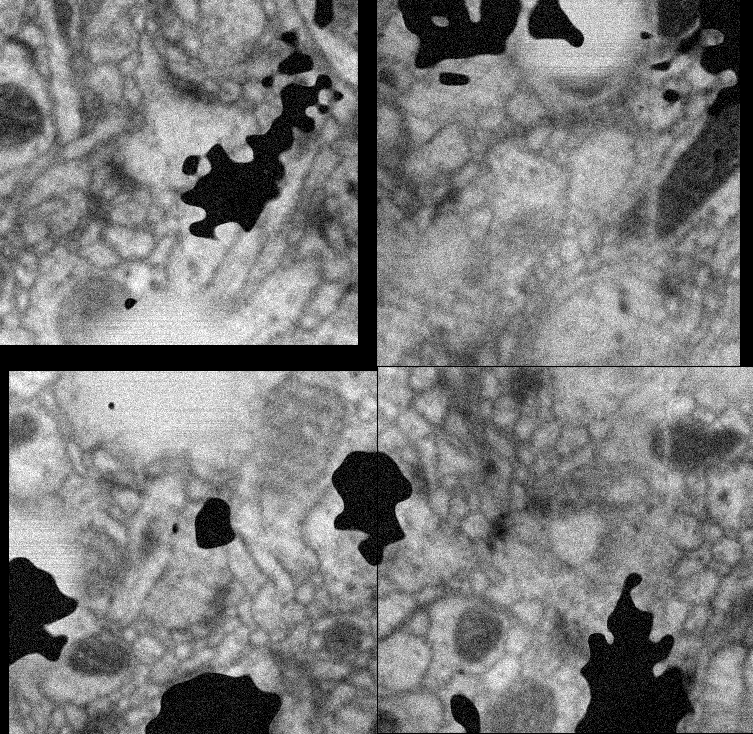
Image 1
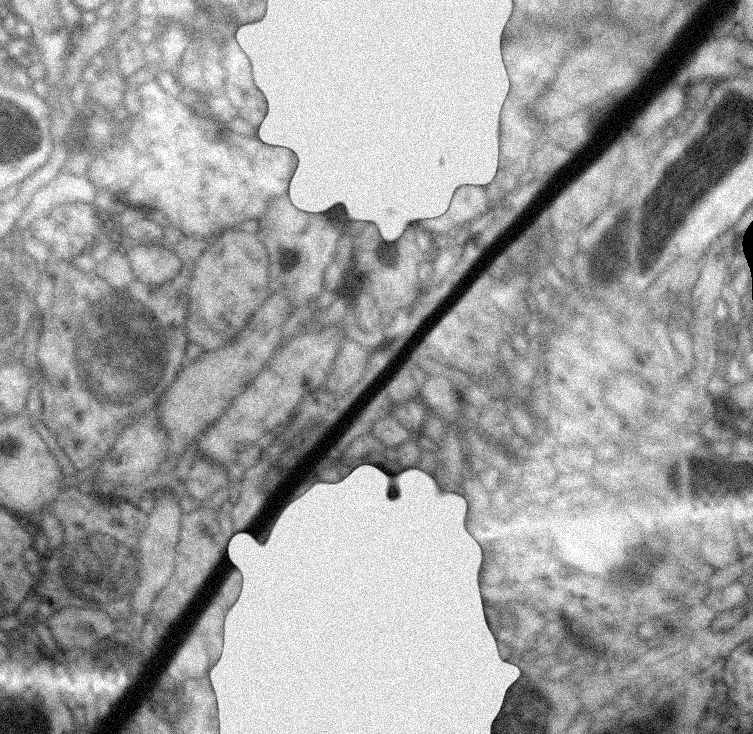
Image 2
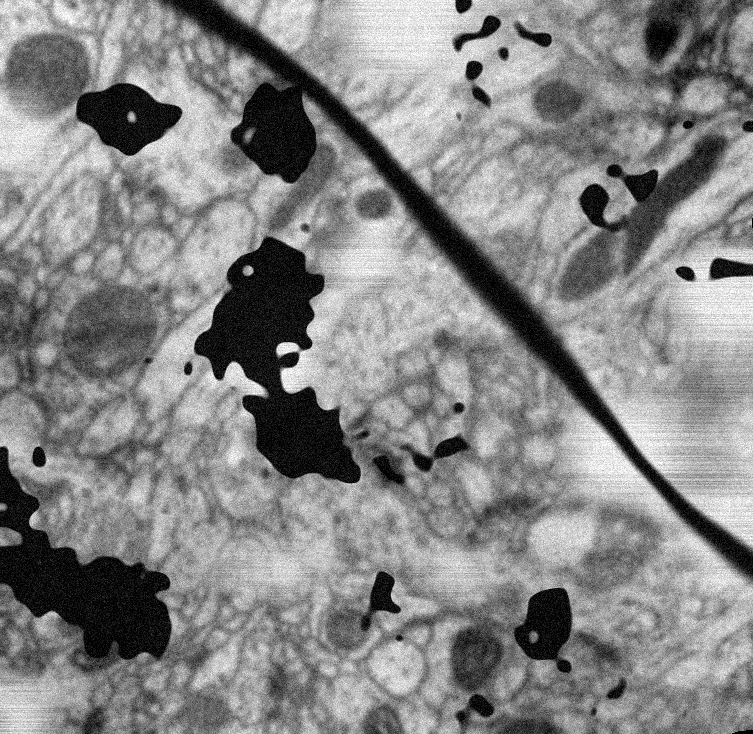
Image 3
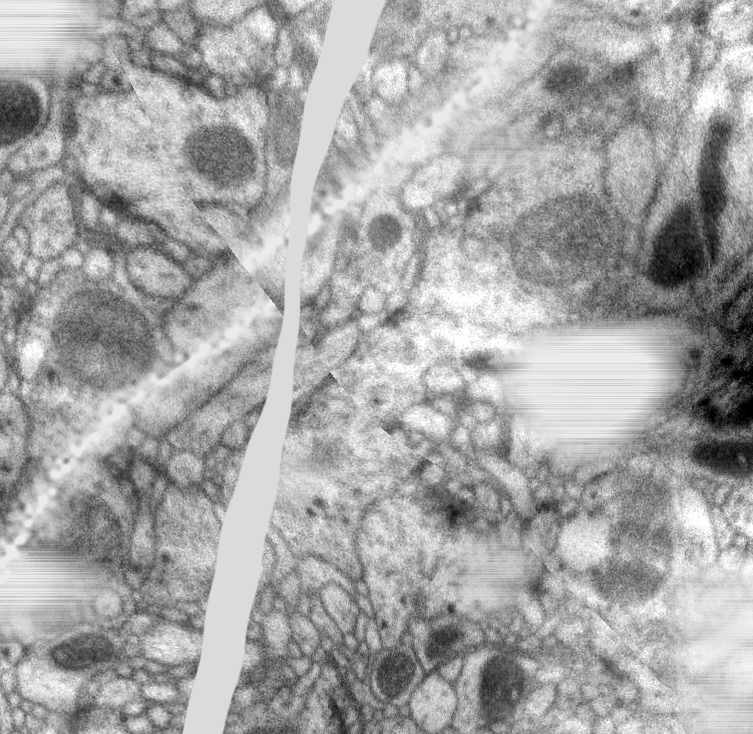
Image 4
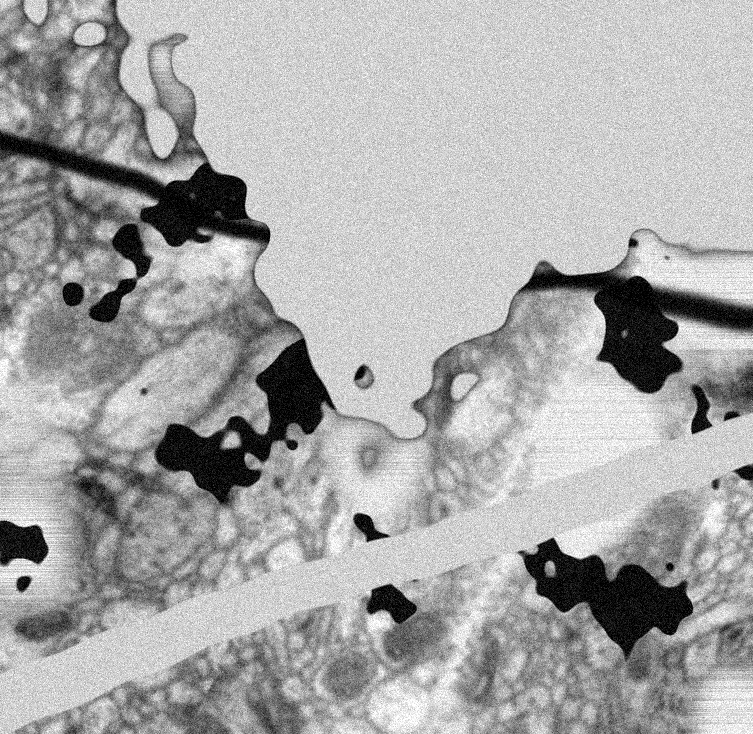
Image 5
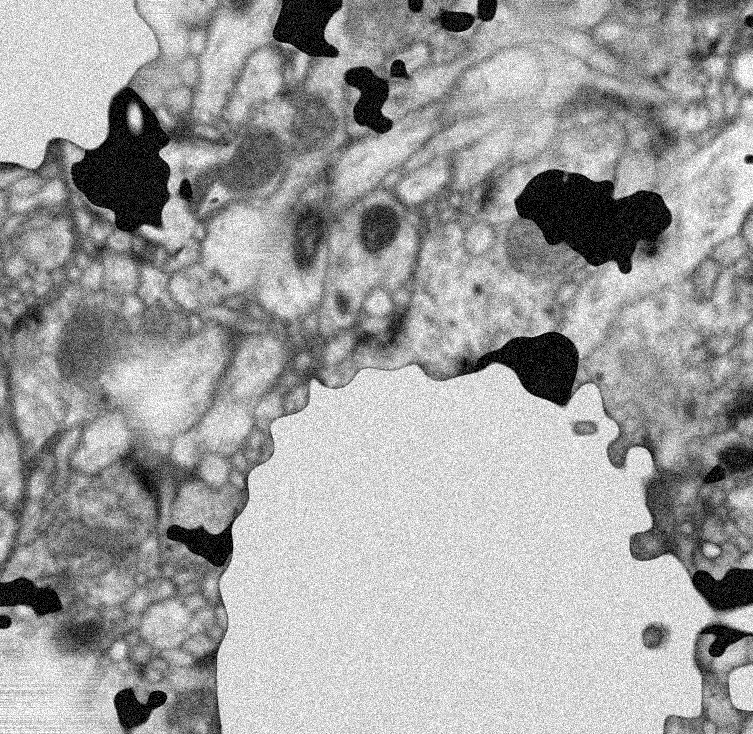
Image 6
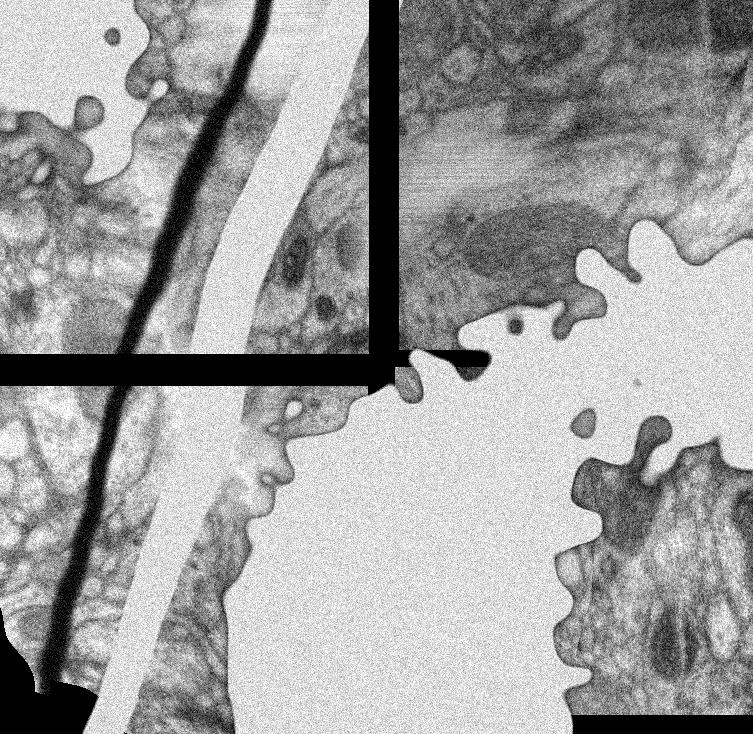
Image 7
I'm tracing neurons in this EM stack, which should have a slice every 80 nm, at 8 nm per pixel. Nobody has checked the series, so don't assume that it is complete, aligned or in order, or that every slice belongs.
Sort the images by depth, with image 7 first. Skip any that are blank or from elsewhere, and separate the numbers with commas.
7, 6, 5, 4, 3, 2, 1

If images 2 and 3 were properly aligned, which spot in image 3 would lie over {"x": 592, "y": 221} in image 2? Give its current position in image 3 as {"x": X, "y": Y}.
{"x": 577, "y": 233}

